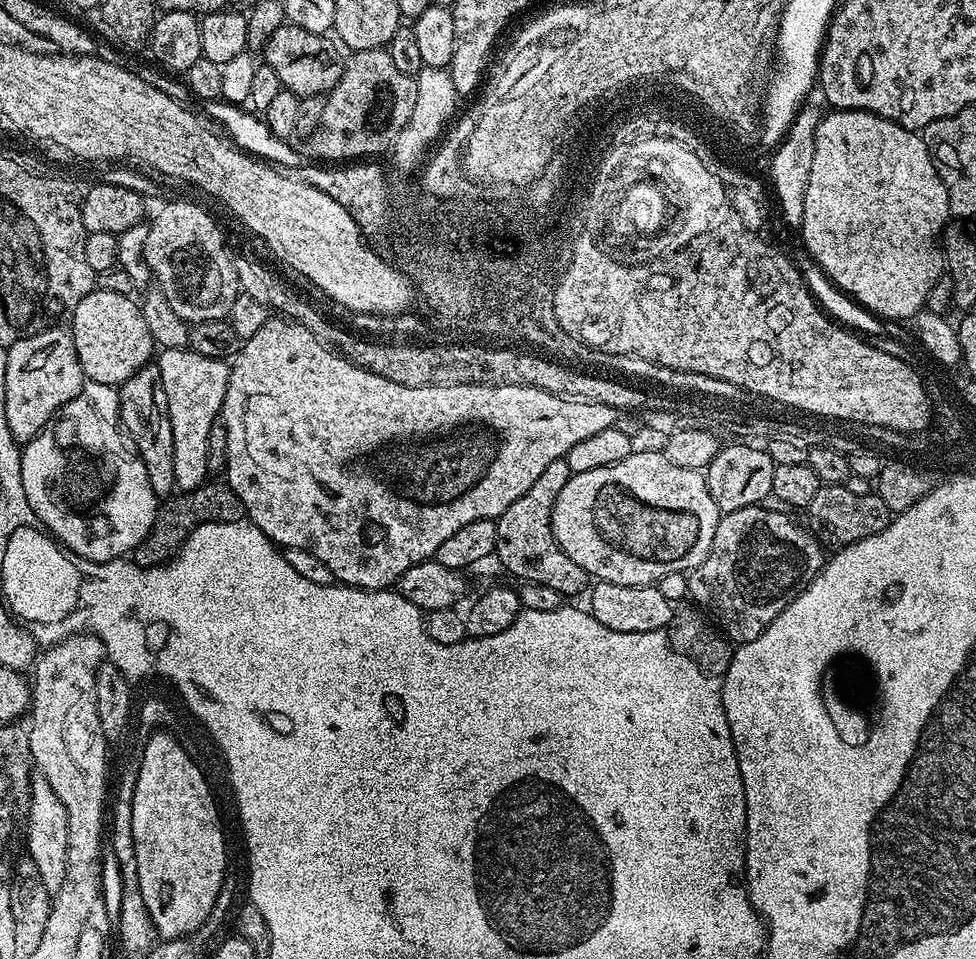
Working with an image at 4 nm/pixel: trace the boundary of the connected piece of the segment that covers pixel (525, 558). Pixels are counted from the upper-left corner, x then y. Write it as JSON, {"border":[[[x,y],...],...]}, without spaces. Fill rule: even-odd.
{"border":[[[565,460],[550,462],[550,466],[546,466],[546,470],[542,470],[542,474],[538,474],[538,482],[534,482],[534,486],[530,486],[530,490],[526,490],[526,494],[522,494],[522,498],[518,498],[518,502],[510,502],[510,506],[506,506],[506,510],[501,516],[495,519],[498,542],[494,556],[495,559],[500,559],[501,566],[510,575],[521,576],[519,578],[521,581],[550,586],[550,590],[558,590],[561,597],[564,598],[578,595],[584,587],[585,591],[590,584],[588,572],[582,570],[582,566],[578,566],[578,562],[574,562],[560,549],[552,533],[552,511],[558,502],[558,494],[562,494],[562,486],[566,486],[566,482],[572,475],[574,474]]]}

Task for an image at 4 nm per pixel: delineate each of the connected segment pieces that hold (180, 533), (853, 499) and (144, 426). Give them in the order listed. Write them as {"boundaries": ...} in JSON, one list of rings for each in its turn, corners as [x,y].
{"boundaries":[[[[206,482],[189,492],[180,492],[165,499],[156,509],[154,526],[146,534],[146,538],[134,550],[134,562],[143,568],[157,568],[159,564],[166,564],[180,551],[190,534],[198,530],[198,526],[210,522],[234,522],[245,519],[244,507],[234,494],[228,483],[212,484]]],[[[847,483],[821,484],[818,494],[814,494],[814,502],[806,509],[807,527],[821,545],[832,550],[848,548],[851,544],[862,542],[892,523],[893,512],[882,502],[882,498],[875,491],[870,490],[866,494],[854,494],[854,490],[848,488]]],[[[159,363],[144,364],[133,376],[126,378],[124,384],[119,385],[118,391],[120,423],[146,466],[146,478],[150,478],[150,486],[158,498],[171,497],[177,491],[174,482],[174,434],[166,406],[166,390],[162,390]]]]}

